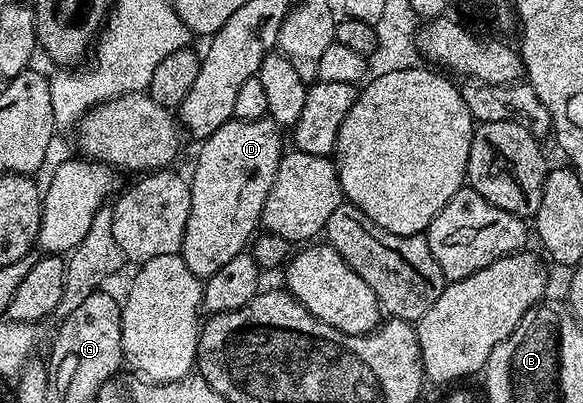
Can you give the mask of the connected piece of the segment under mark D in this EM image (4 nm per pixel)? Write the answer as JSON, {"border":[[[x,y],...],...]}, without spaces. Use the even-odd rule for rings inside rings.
{"border":[[[268,117],[253,121],[239,121],[232,118],[222,124],[213,135],[202,140],[193,175],[191,174],[189,179],[191,186],[190,213],[179,252],[187,267],[197,278],[211,277],[225,263],[229,263],[234,255],[244,252],[246,245],[254,236],[262,218],[268,191],[276,179],[276,172],[279,170],[283,154],[281,133],[280,126]]]}

